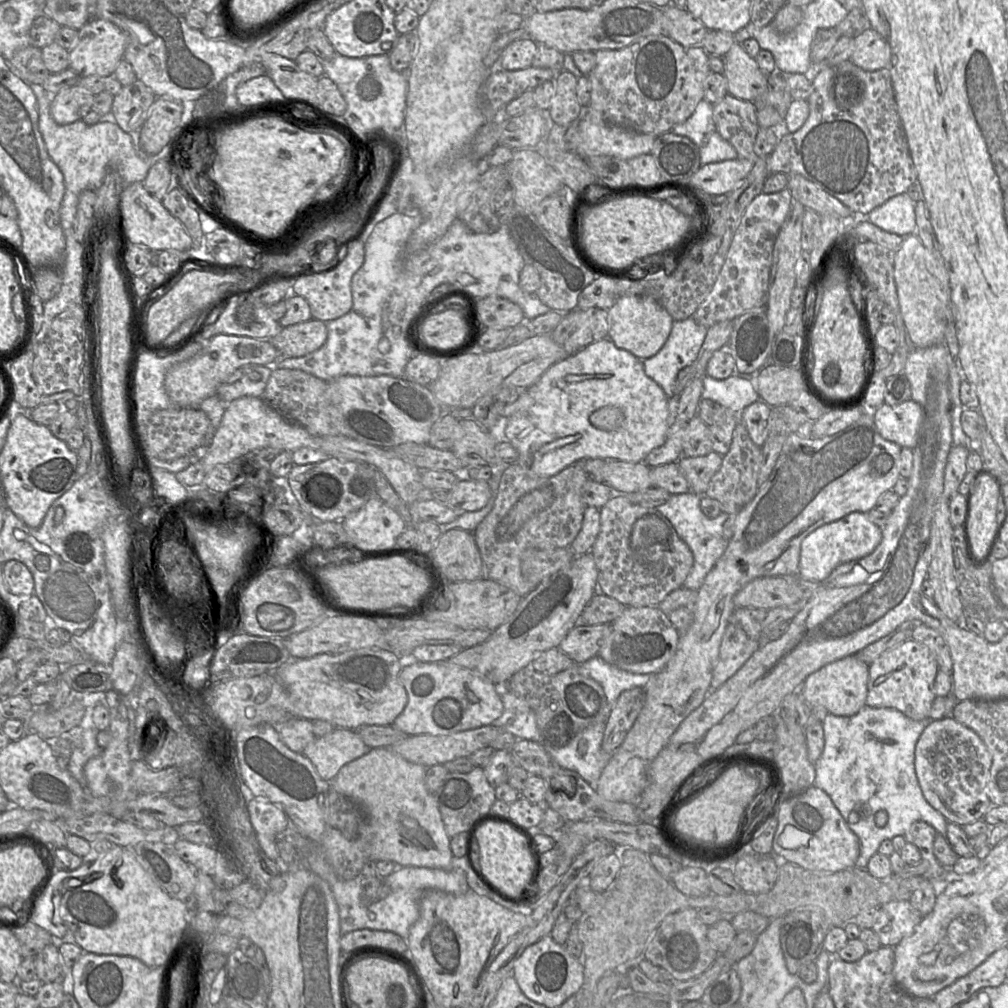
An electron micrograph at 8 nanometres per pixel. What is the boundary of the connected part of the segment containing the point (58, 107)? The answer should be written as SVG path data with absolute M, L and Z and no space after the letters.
M74 85L51 96L50 113L59 125L82 120L92 109L94 96L87 89Z

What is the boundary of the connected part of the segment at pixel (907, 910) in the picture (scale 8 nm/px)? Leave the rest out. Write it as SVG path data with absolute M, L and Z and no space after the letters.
M894 900L879 907L871 929L878 935L882 946L895 947L913 933L922 919L908 900Z

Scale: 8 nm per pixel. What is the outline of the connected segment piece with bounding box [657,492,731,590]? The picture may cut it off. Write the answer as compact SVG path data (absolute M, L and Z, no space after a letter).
M692 492L674 494L664 504L657 507L657 510L671 522L679 537L693 553L693 567L683 585L691 590L698 590L701 587L705 577L723 555L730 541L724 537L722 526L731 515L722 512L715 518L707 517L700 508L700 499L701 496Z

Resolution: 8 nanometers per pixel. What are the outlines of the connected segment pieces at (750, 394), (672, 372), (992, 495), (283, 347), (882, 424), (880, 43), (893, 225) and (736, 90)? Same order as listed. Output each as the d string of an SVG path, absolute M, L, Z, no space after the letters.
M708 375L702 378L701 398L717 402L734 414L740 414L747 406L758 401L754 380L732 375L725 380L717 380Z
M693 317L674 321L671 333L660 351L642 360L645 374L654 380L667 398L674 395L677 375L697 358L708 328L698 324Z
M980 472L972 484L964 527L969 544L969 558L982 561L997 524L1000 482L988 472Z
M310 319L282 328L277 336L269 340L281 357L301 357L323 346L327 335L325 322Z
M912 399L898 405L883 403L873 409L873 419L880 435L901 447L913 449L920 439L923 409Z
M868 28L854 37L854 50L850 61L866 71L875 71L890 66L891 50L886 40L873 28Z
M906 193L891 197L872 210L867 220L886 232L906 237L916 231L915 203Z
M735 42L723 59L728 94L750 102L758 99L766 90L768 74L760 70L755 58Z

